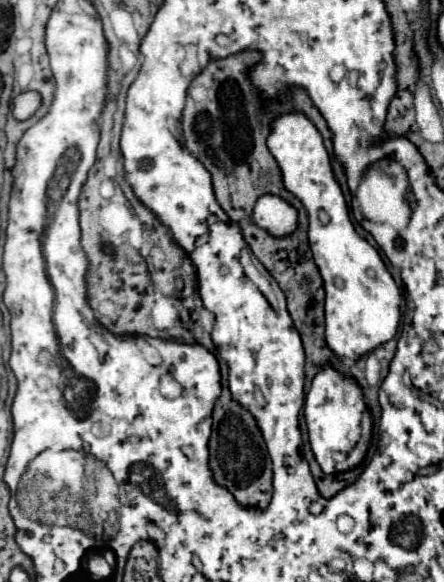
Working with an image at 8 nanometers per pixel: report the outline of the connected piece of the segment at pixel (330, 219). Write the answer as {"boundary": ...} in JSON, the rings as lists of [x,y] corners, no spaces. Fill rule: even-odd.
{"boundary":[[[299,111],[281,113],[269,125],[267,145],[281,167],[285,187],[301,199],[309,213],[311,251],[327,291],[326,343],[339,359],[359,359],[395,337],[401,319],[399,287],[395,285],[377,249],[357,235],[317,127]]]}

